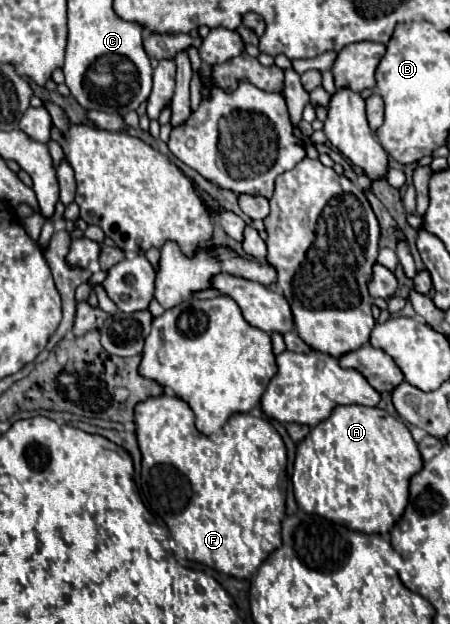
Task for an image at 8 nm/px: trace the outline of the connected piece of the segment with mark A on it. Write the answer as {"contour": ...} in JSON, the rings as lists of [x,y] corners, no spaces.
{"contour":[[[337,406],[331,416],[319,422],[303,442],[297,446],[293,492],[301,510],[307,514],[319,514],[335,524],[341,524],[355,532],[387,534],[393,524],[403,516],[409,504],[409,478],[423,468],[423,458],[417,444],[405,426],[405,422],[387,414],[381,408],[369,406]]]}

